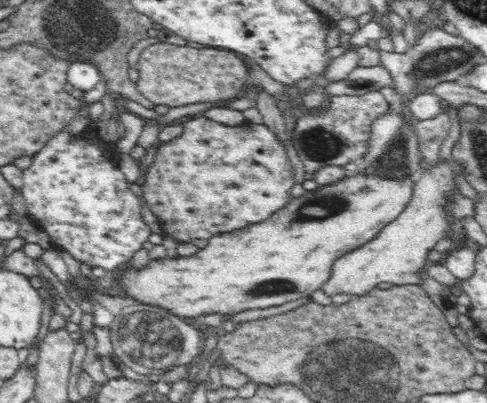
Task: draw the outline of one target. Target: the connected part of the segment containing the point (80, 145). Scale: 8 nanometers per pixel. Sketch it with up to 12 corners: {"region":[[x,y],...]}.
{"region":[[56,133],[19,198],[51,242],[115,271],[150,228],[108,150]]}

